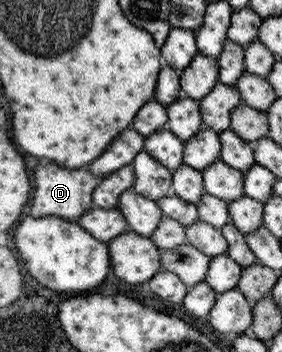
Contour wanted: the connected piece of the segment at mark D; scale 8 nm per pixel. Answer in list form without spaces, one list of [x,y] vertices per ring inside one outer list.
[[[54,164],[48,166],[38,166],[34,170],[34,194],[32,194],[32,206],[30,206],[30,216],[32,218],[42,218],[42,216],[56,216],[68,222],[76,222],[86,210],[94,207],[91,200],[91,193],[96,188],[98,177],[90,173],[86,168],[76,168],[76,170],[64,170]]]

